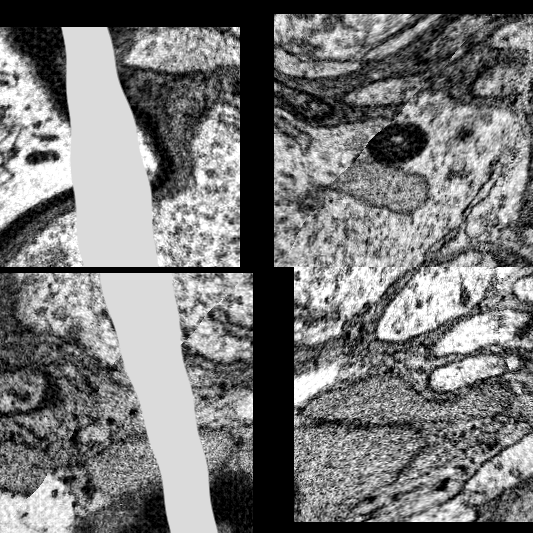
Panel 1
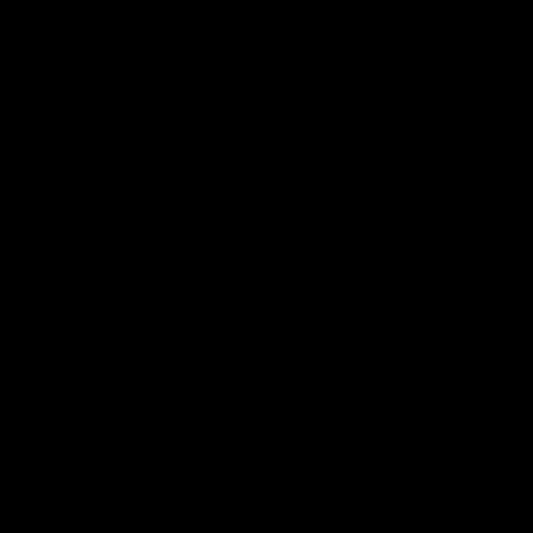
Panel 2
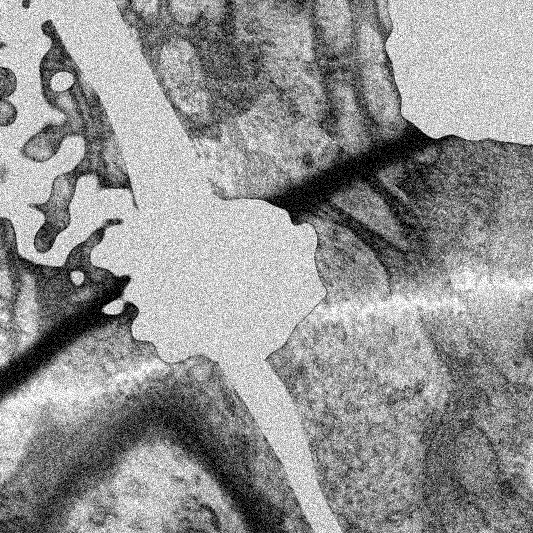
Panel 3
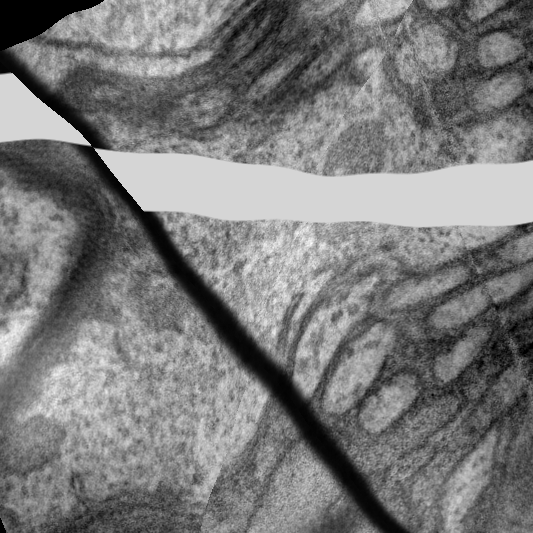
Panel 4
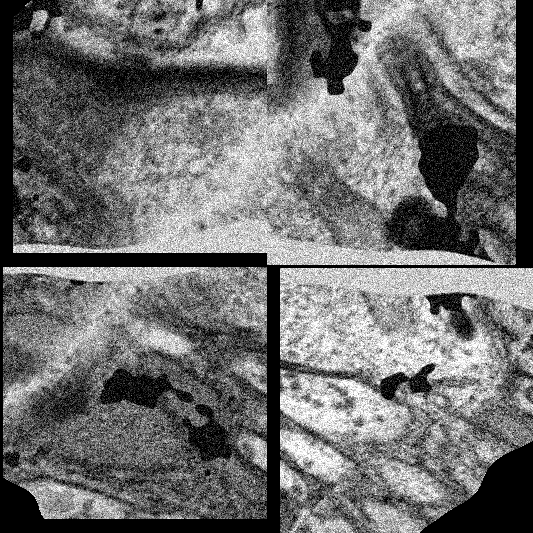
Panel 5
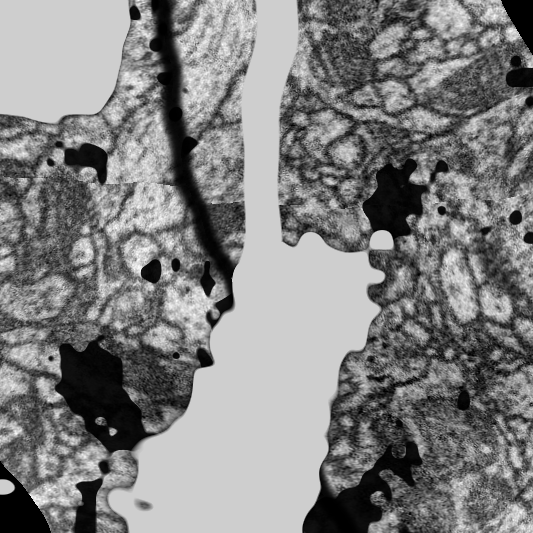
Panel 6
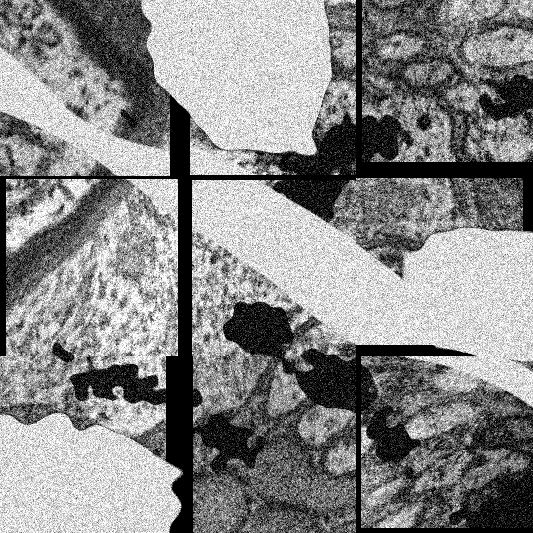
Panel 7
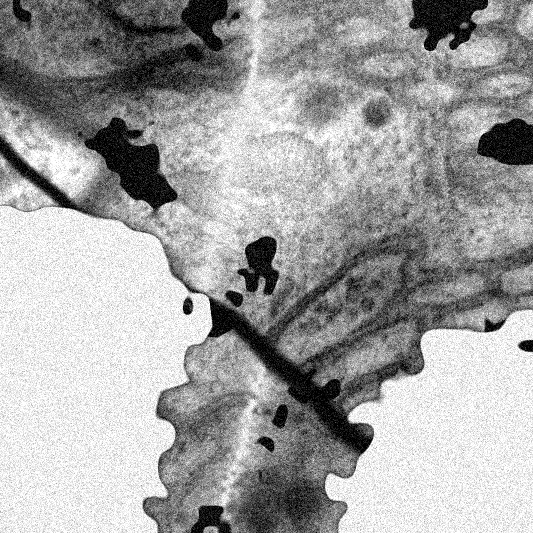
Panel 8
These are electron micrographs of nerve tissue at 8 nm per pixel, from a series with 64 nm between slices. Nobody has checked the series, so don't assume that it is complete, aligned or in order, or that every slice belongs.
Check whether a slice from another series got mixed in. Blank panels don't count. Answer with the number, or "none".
6

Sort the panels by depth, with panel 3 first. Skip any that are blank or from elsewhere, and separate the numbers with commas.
3, 4, 7, 8, 5, 1

